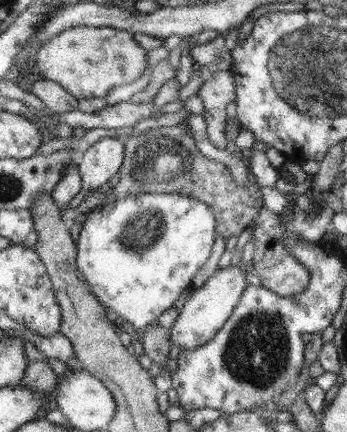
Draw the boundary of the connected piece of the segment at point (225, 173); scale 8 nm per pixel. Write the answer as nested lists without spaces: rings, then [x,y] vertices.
[[[187,124],[147,129],[131,134],[129,141],[124,143],[124,160],[117,173],[119,181],[111,188],[106,201],[113,202],[145,192],[187,195],[202,201],[213,211],[216,238],[227,241],[251,227],[264,207],[258,179],[251,169],[248,170],[249,184],[237,186],[231,170],[224,163],[205,156],[197,149],[193,132]]]

